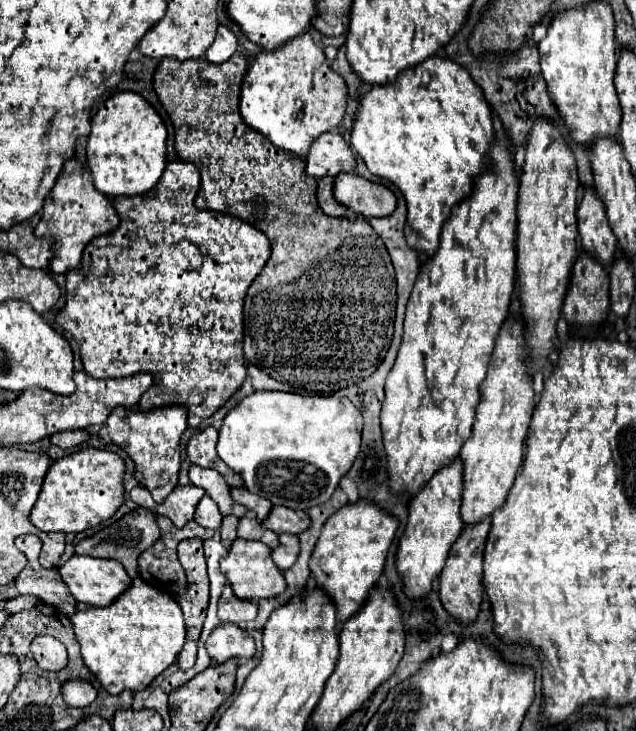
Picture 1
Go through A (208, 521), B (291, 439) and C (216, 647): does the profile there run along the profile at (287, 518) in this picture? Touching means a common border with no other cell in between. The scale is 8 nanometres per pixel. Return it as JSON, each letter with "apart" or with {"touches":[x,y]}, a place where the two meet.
{"A":"apart","B":{"touches":[290,507]},"C":"apart"}

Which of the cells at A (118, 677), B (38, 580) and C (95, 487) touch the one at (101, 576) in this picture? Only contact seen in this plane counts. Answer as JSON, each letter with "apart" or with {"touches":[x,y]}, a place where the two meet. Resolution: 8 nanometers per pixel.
{"A":{"touches":[115,598]},"B":{"touches":[65,586]},"C":"apart"}

